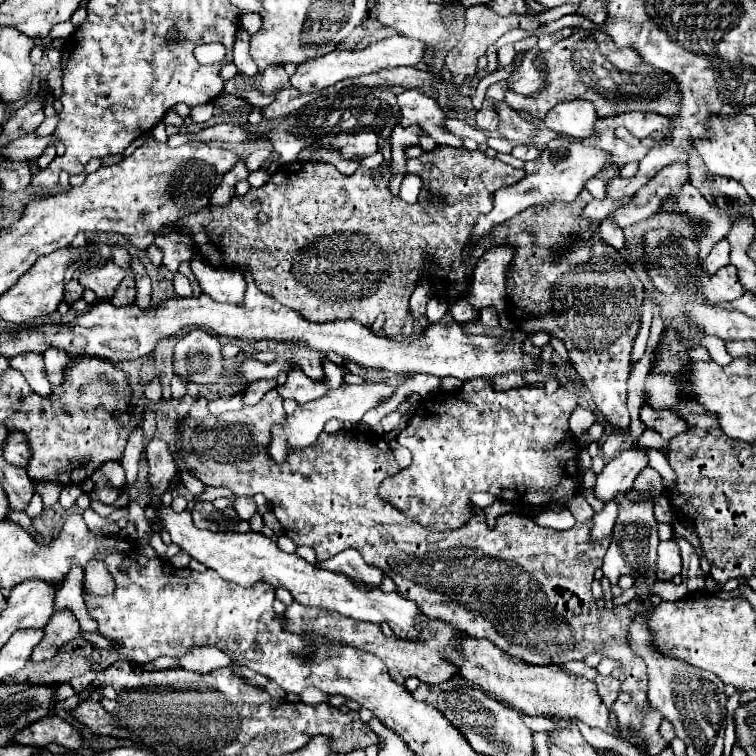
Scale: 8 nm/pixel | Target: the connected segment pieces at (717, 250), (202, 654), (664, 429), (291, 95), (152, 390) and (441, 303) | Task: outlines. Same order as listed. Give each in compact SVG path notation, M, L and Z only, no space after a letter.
M721 240L711 250L709 258L703 258L701 260L701 270L703 270L703 274L713 276L713 272L717 272L719 268L723 268L727 264L729 264L729 242L727 240Z
M197 648L191 650L189 654L185 654L179 664L187 670L195 670L195 672L211 672L215 668L225 668L225 666L233 666L233 662L225 656L219 654L217 648Z
M643 406L639 418L641 418L645 428L651 428L651 430L659 432L665 440L671 440L675 434L685 432L685 420L681 420L673 410L657 412L655 408Z
M295 88L283 90L269 106L263 108L263 116L265 118L279 118L279 116L287 116L293 114L295 110L299 110L301 106L309 104L317 94L303 94Z
M155 374L155 378L151 380L151 384L145 388L145 396L151 400L151 402L159 402L163 398L163 382L161 378Z
M431 298L427 303L426 315L432 323L438 323L448 312L448 303L440 298Z

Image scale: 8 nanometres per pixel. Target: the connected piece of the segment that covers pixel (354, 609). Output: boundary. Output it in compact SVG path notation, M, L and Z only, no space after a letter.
M159 506L159 514L161 514L163 528L167 528L167 532L171 534L171 540L179 544L189 556L205 564L207 568L217 570L217 574L225 580L231 580L245 588L251 588L253 584L259 584L259 582L271 584L273 588L287 588L293 594L293 598L301 604L333 610L343 616L365 620L365 622L387 622L397 636L405 636L411 640L415 640L417 636L415 616L419 614L419 608L411 600L397 596L397 592L383 594L379 588L373 588L369 592L359 590L357 586L353 586L351 578L343 574L319 570L313 564L299 558L297 554L281 552L277 544L261 532L243 534L243 532L201 530L201 528L195 528L191 514L187 510L177 514L165 506Z

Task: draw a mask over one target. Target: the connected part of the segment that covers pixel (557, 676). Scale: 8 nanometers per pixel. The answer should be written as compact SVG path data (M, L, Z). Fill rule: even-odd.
M463 638L461 654L447 648L447 656L451 658L451 662L459 664L459 674L465 680L473 682L489 696L507 702L509 706L517 708L527 716L565 716L569 720L579 720L591 728L599 728L621 740L635 736L635 728L627 726L623 730L619 722L615 726L611 724L611 716L609 716L611 712L599 696L597 684L589 682L583 676L569 676L559 666L527 664L521 658L501 652L497 646L493 646L493 642L479 640L479 638Z

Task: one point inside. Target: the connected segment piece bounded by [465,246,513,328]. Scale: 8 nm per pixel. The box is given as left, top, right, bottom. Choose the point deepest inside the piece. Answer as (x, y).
(488, 283)

